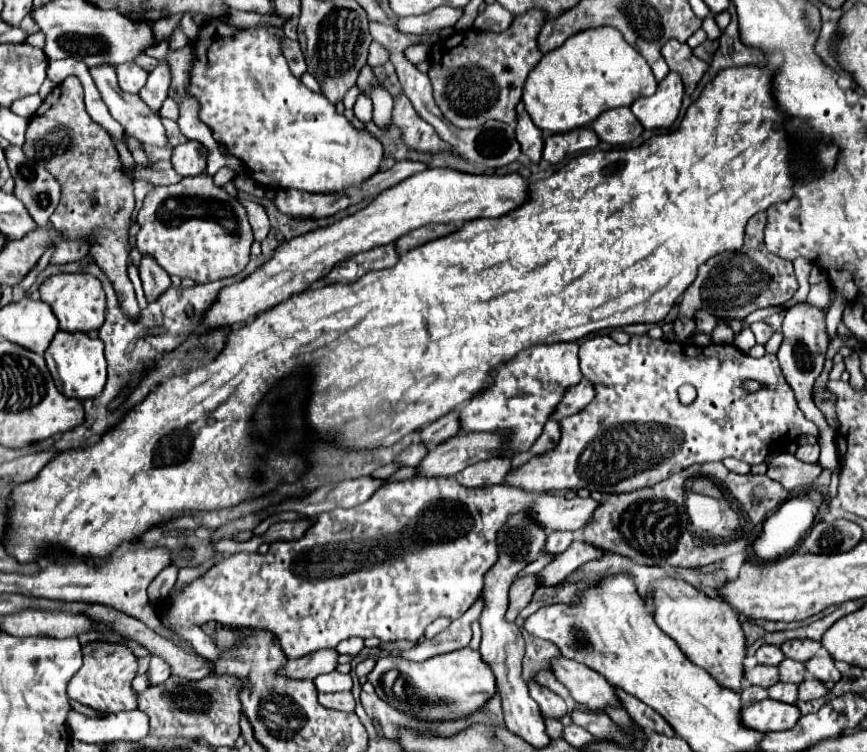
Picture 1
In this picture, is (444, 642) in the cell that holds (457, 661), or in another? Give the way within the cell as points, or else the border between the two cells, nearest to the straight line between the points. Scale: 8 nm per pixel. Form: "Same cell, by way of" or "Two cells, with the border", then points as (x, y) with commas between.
Two cells, with the border (401, 656), (414, 662), (421, 662), (431, 657), (441, 656), (443, 653), (450, 653), (469, 646)

